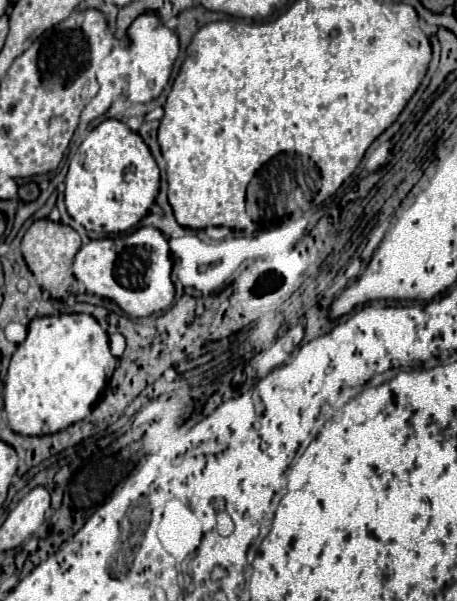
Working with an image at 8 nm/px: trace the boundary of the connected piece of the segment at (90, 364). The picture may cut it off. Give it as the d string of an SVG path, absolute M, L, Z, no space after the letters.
M57 313L34 318L28 338L16 348L6 374L4 406L10 428L24 436L42 436L84 420L104 394L114 366L108 334L94 316Z

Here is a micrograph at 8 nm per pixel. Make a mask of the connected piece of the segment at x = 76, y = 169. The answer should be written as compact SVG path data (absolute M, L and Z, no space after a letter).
M104 120L78 146L64 182L64 202L76 222L100 234L120 234L132 230L148 214L158 196L160 170L136 132L120 120Z

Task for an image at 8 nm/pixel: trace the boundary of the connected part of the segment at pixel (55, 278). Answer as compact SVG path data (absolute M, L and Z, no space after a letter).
M42 218L42 220L36 220L24 234L22 238L22 254L24 254L24 260L28 264L28 268L32 270L32 274L36 276L38 284L48 290L52 294L52 298L68 298L70 294L76 292L78 288L78 282L72 274L72 258L74 254L80 250L82 246L82 238L80 234L62 224L62 222L52 222L48 218Z

